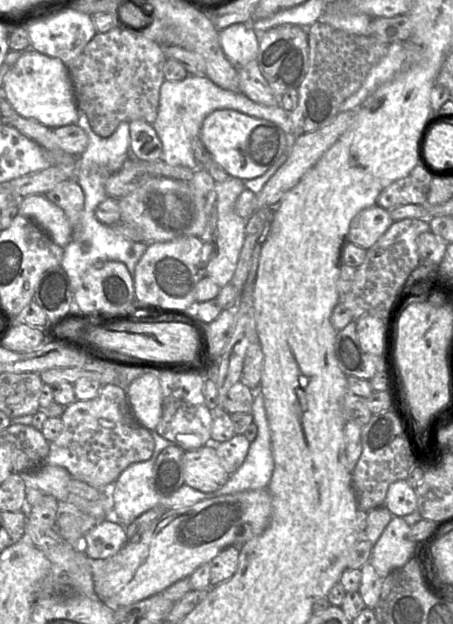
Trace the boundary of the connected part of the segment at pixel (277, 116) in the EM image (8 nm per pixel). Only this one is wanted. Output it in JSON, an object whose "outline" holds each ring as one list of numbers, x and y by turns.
{"outline":[[189,74,181,81,163,81,160,88,157,117,152,123,162,144,161,159,172,166,183,166,191,170,199,168,192,150,193,139,199,137,205,117,218,109,232,109,258,119,270,121,280,127,286,135,286,151,280,159,262,176,244,181,245,188,257,195,286,162,297,139,293,133,291,113,280,105,265,106,254,102,241,92,224,90,205,75]]}

